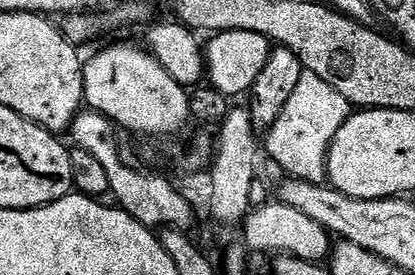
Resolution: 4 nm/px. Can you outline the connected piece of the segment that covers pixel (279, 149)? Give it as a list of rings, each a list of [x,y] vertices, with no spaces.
[[[306,73],[299,76],[299,85],[296,86],[295,92],[291,92],[291,100],[283,107],[283,112],[279,112],[279,120],[267,131],[263,138],[263,150],[269,153],[270,160],[262,165],[264,179],[271,184],[280,183],[286,176],[298,178],[304,182],[315,182],[318,184],[326,181],[327,175],[325,165],[331,144],[335,140],[335,132],[348,120],[351,113],[351,107],[346,98],[339,96],[331,84],[324,80],[319,80],[319,76]]]

